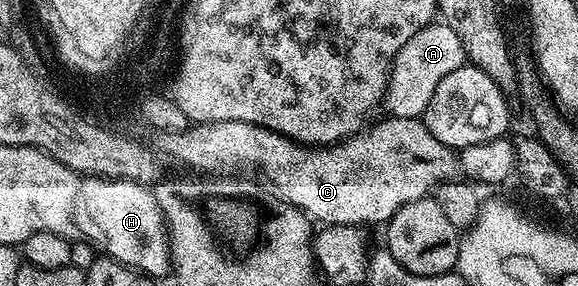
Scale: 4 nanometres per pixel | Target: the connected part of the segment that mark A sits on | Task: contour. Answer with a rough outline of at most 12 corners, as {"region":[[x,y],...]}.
{"region":[[433,21],[397,53],[382,106],[418,119],[433,89],[468,62]]}

